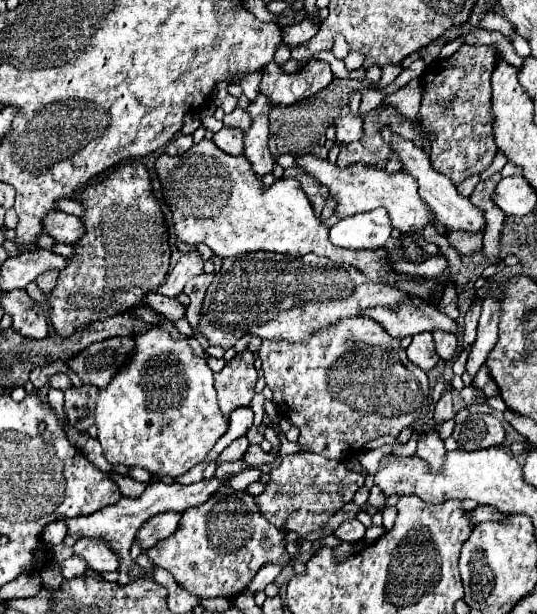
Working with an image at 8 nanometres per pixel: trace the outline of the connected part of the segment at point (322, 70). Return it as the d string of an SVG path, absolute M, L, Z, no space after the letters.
M309 59L305 69L297 73L279 73L279 65L271 61L263 71L261 93L269 97L273 105L291 105L307 99L327 87L333 81L333 73L327 61Z

